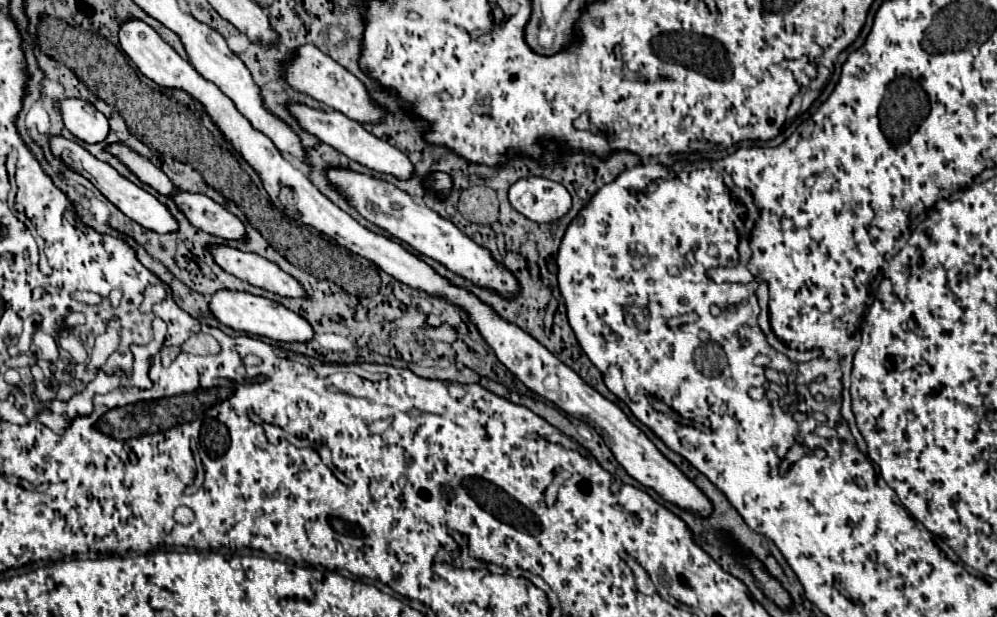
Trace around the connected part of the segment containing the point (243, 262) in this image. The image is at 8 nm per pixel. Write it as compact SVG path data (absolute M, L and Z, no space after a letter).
M211 245L213 259L231 275L267 289L271 293L277 293L281 297L307 297L305 289L299 285L297 279L293 279L289 273L285 273L279 265L247 251L239 251L227 245Z

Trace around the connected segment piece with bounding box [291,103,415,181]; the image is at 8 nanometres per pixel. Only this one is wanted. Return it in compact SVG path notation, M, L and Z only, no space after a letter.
M291 103L291 113L299 119L301 127L307 129L311 135L315 135L323 143L335 147L337 151L345 153L349 159L365 165L367 169L377 171L377 173L385 173L385 175L393 175L399 181L407 181L407 179L413 177L413 169L415 167L413 167L413 163L409 161L409 157L405 153L401 153L397 147L389 145L387 141L371 135L369 131L363 129L363 125L359 125L357 121L345 117L343 113L333 111L333 109L317 111L317 109L309 109L305 105L299 105L299 103Z

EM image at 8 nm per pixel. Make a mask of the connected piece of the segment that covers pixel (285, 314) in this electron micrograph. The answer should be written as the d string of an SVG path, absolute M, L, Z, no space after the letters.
M227 289L217 291L209 299L209 309L223 325L229 325L231 329L237 329L237 331L245 331L249 335L269 337L273 341L309 343L313 339L313 335L315 335L309 321L305 321L301 315L289 311L281 303L269 301L265 297L255 297L255 295L249 295L249 293L243 293L243 291L227 291Z

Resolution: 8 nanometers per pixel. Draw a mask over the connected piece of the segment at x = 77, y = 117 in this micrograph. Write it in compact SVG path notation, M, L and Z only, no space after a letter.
M67 99L59 103L65 127L85 143L105 143L109 135L109 119L91 103Z

